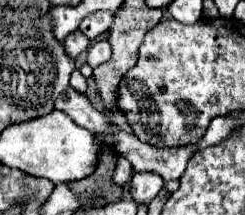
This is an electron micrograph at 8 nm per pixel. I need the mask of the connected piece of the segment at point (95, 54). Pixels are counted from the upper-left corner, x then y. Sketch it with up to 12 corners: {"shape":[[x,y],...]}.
{"shape":[[99,40],[89,48],[91,68],[111,58],[109,40]]}

